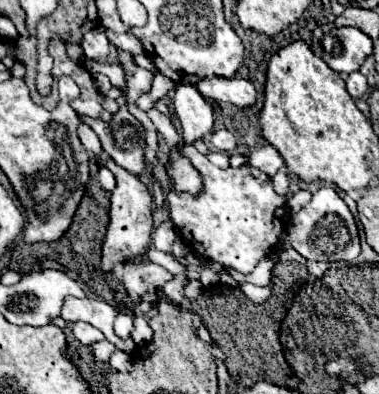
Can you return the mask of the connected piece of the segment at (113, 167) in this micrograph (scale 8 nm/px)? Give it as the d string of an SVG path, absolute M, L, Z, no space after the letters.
M107 158L107 168L113 172L117 186L111 192L111 210L109 210L109 228L107 228L107 236L103 240L103 258L101 258L101 266L103 272L111 272L115 264L125 262L127 258L137 258L145 252L145 248L151 242L151 234L153 234L153 216L151 216L151 194L147 190L147 186L131 172L127 172L125 168L121 168L119 164L115 164L111 158Z

